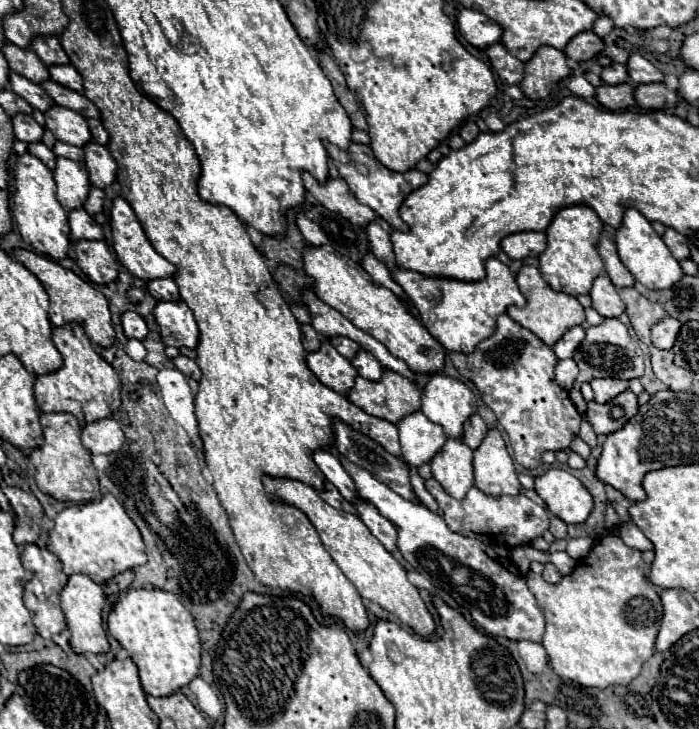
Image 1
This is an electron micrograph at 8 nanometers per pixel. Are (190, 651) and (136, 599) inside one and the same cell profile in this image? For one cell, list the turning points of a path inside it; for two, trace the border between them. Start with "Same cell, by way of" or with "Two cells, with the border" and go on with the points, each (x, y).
Same cell, by way of (183, 651), (162, 620)

